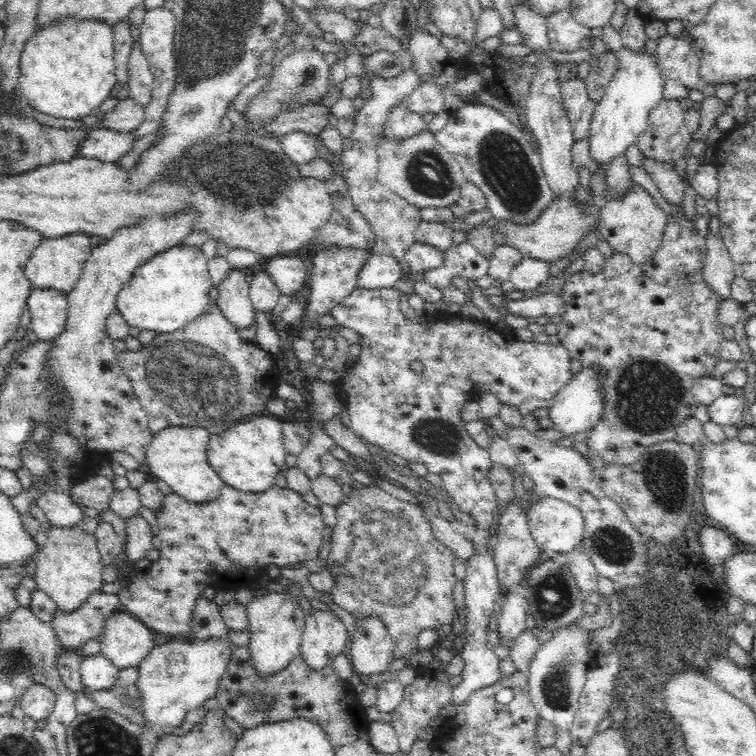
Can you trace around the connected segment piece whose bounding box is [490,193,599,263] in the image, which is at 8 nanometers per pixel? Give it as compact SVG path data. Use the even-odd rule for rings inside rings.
M564 193L555 196L551 204L531 224L513 224L512 222L500 222L492 218L490 220L492 221L491 232L493 232L492 235L499 232L502 240L504 240L503 244L517 248L524 257L550 263L566 256L566 252L572 250L572 246L578 242L578 238L584 236L584 232L588 232L590 226L596 228L596 216L599 216L598 208L594 208L594 206L588 206L588 214L582 216L578 212L578 208L574 208L568 193Z

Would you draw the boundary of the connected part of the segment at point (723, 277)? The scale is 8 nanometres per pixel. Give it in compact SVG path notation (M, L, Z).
M709 227L705 234L705 245L704 281L718 297L730 300L731 284L735 278L732 255L724 245L720 233L714 233Z

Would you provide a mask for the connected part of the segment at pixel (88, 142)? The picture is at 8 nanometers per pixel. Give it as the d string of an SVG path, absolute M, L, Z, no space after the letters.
M91 128L86 140L80 142L75 156L114 163L131 149L135 138L134 131L118 133L106 128Z

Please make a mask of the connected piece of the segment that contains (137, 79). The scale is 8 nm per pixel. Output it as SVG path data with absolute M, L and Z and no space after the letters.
M139 40L133 42L128 59L129 96L141 108L146 108L151 100L154 76L152 75L148 59L144 56Z

